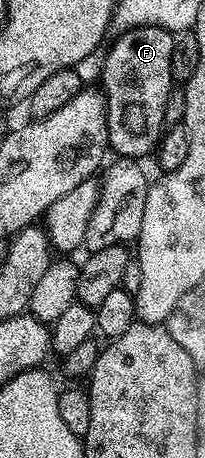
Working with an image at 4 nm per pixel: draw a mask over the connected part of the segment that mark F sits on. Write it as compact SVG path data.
M147 25L120 33L115 40L117 41L110 46L109 53L107 51L104 53L99 77L99 84L105 98L109 148L117 151L116 155L121 158L142 158L141 156L147 155L148 152L150 155L156 149L167 127L165 111L169 108L169 95L175 87L171 74L173 33L159 26Z

